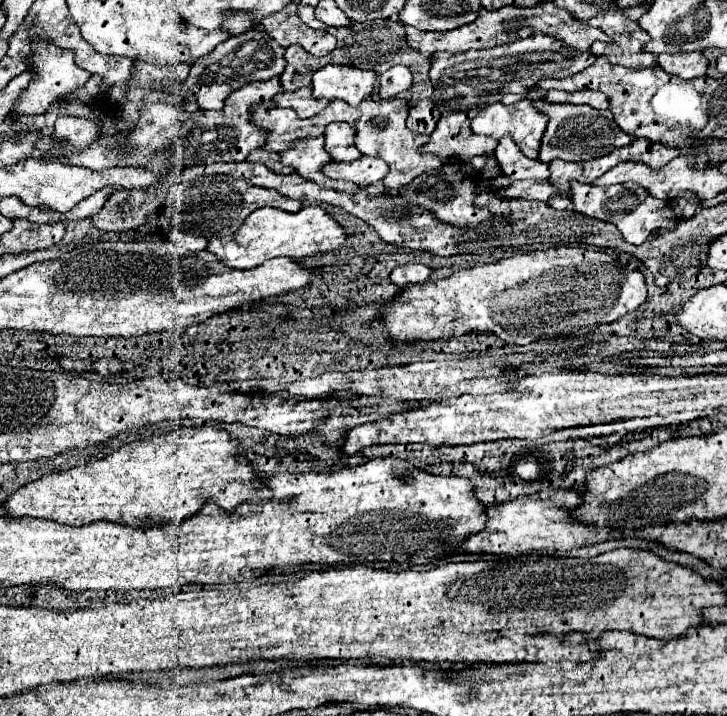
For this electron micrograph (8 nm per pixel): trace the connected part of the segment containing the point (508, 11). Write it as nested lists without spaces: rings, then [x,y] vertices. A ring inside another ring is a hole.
[[[538,1],[538,5],[534,5],[534,7],[506,5],[506,7],[500,7],[496,11],[486,11],[476,21],[472,21],[470,25],[462,25],[454,31],[420,31],[414,27],[406,27],[406,41],[412,49],[420,51],[426,57],[432,57],[434,53],[440,53],[440,51],[464,53],[468,49],[492,49],[492,47],[514,43],[514,41],[524,39],[524,37],[532,37],[536,33],[546,33],[546,35],[562,41],[566,47],[580,51],[580,53],[590,51],[590,45],[594,41],[614,43],[614,39],[608,37],[602,29],[588,27],[582,21],[572,19],[572,15],[566,13],[566,9],[560,9],[550,1]]]

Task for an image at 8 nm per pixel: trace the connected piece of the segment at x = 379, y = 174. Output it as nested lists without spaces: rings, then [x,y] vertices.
[[[362,155],[356,161],[350,163],[338,163],[338,161],[330,161],[324,169],[324,175],[332,177],[332,179],[346,179],[358,185],[372,185],[380,179],[386,177],[388,173],[388,165],[386,161],[378,159],[378,157],[366,157]]]

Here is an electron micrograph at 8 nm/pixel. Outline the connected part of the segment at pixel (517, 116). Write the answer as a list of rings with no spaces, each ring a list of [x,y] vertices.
[[[518,101],[516,105],[502,105],[502,103],[494,103],[488,109],[484,109],[482,113],[478,113],[472,119],[472,133],[476,135],[488,135],[494,139],[502,139],[504,135],[512,135],[514,143],[520,147],[520,151],[528,157],[528,159],[536,159],[538,157],[538,149],[540,149],[540,139],[542,133],[546,129],[546,117],[542,117],[542,113],[538,113],[528,101]]]

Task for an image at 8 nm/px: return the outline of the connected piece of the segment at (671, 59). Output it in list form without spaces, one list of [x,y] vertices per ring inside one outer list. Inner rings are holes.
[[[662,53],[656,57],[658,59],[658,65],[670,73],[670,75],[678,75],[682,79],[690,79],[690,77],[700,77],[700,75],[706,75],[706,67],[708,67],[708,61],[704,59],[702,53],[676,53],[676,55],[670,55],[670,53]]]

